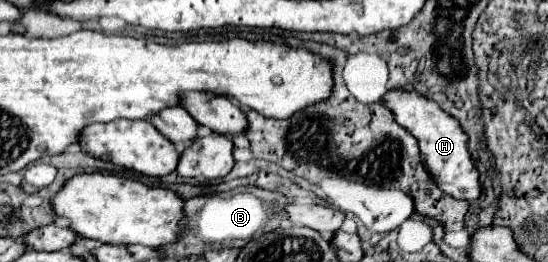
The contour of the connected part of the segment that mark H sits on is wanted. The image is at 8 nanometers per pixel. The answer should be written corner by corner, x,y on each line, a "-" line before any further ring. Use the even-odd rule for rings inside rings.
405,89
387,91
381,99
381,105
387,107
395,115
395,121
419,141
421,159
427,163
427,169
441,191
455,199
467,201
481,197
479,171
475,169
475,161
471,161
471,153
467,153
467,133
459,129
459,121
455,121
455,117
443,113
435,101
427,101
425,97
419,97
419,93
407,93

